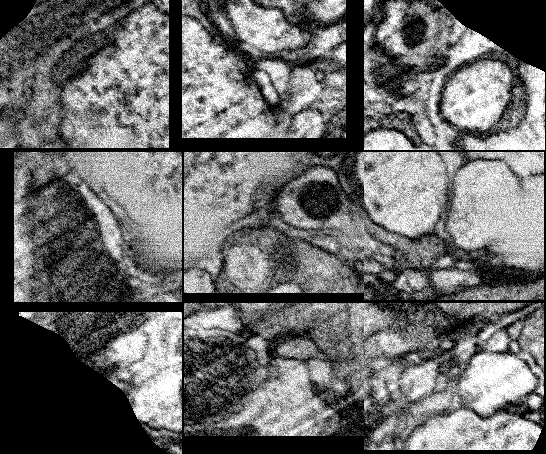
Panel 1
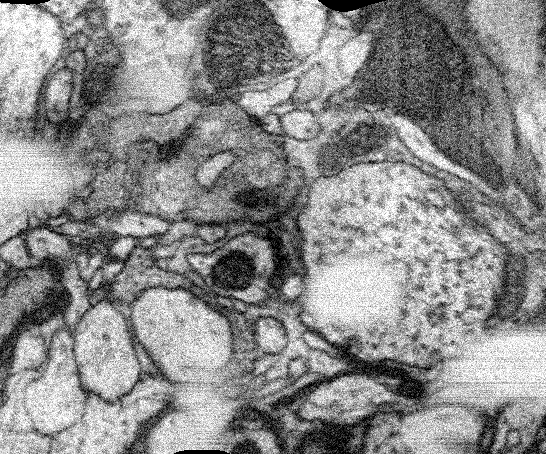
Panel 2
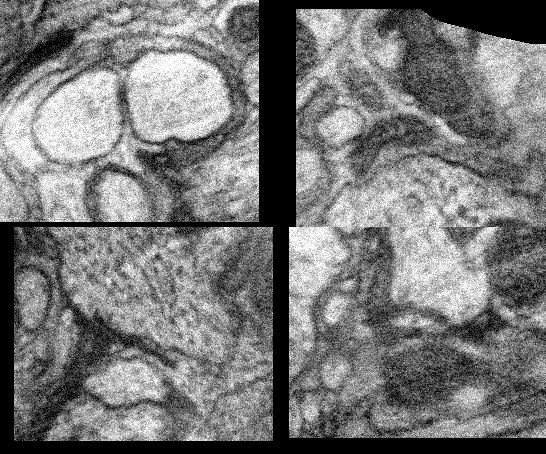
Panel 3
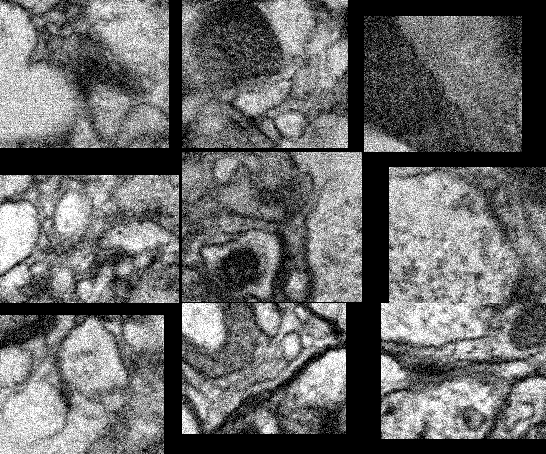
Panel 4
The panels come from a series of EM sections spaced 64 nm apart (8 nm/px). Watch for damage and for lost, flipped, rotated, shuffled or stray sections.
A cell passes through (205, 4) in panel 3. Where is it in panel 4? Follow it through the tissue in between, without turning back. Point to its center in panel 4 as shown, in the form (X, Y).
(230, 222)

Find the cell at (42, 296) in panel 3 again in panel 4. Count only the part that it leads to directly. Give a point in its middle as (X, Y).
(268, 317)

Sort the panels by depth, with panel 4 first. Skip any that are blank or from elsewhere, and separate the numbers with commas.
4, 2, 1, 3

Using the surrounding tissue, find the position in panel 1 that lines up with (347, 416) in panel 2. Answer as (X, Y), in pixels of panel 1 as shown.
(282, 15)

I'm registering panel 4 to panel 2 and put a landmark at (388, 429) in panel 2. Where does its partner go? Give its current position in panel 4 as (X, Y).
(407, 405)

